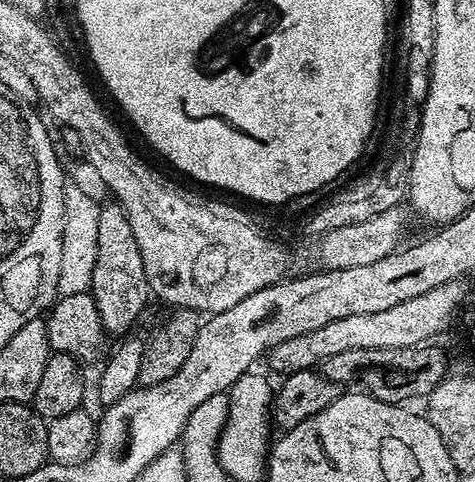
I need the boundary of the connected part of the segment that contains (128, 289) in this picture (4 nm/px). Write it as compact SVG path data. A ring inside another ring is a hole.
M118 203L100 204L97 215L97 263L93 263L93 279L89 290L96 301L100 321L108 334L126 334L131 324L143 313L149 290L145 263L141 263L141 251L137 251L137 239L125 219L125 211Z

